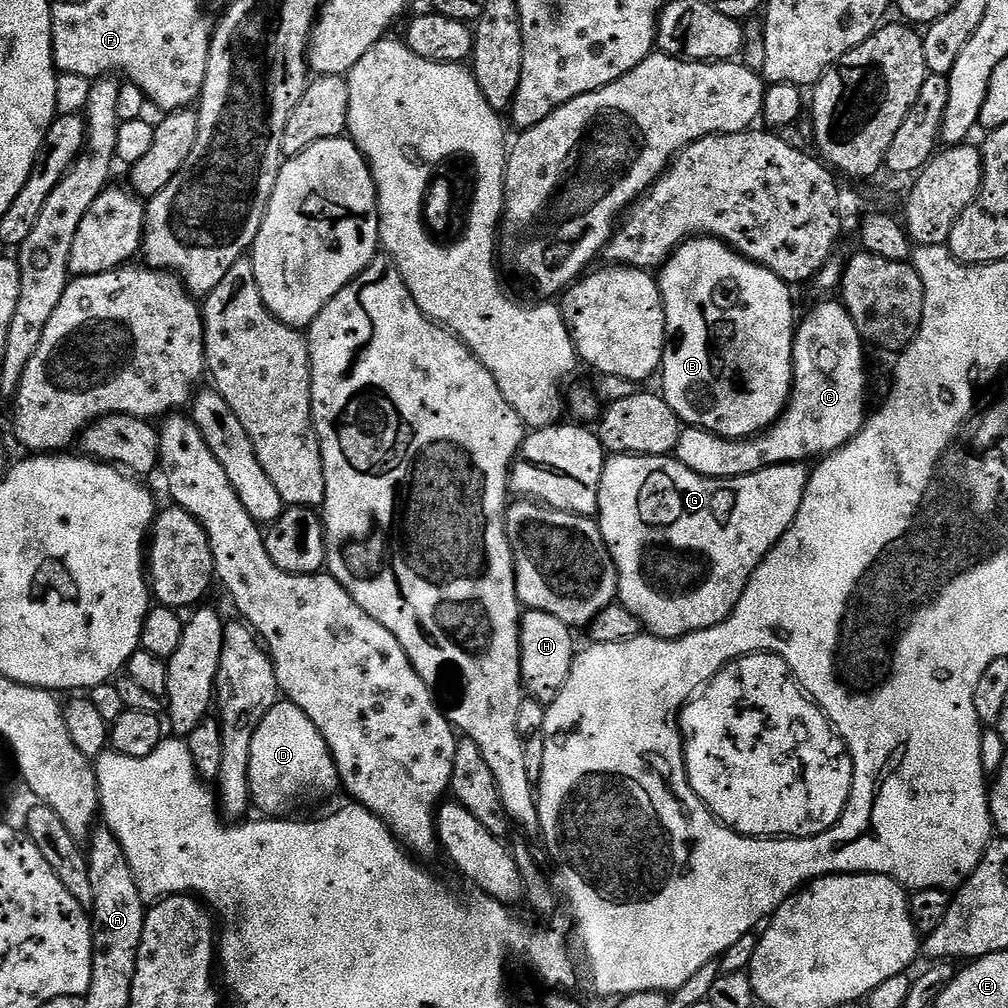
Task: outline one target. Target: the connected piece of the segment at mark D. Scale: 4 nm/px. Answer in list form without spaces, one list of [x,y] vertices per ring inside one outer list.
[[[278,702],[260,719],[258,730],[254,730],[254,742],[250,742],[250,774],[248,785],[252,795],[251,803],[257,813],[268,818],[284,818],[289,815],[291,808],[299,804],[312,804],[315,800],[324,800],[332,796],[341,787],[340,775],[332,752],[326,746],[326,738],[318,734],[318,726],[298,710],[298,706],[287,702]]]

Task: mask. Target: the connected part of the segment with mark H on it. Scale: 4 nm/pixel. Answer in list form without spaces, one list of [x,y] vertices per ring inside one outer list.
[[[533,608],[520,613],[520,679],[525,693],[547,706],[570,678],[572,663],[578,651],[573,629],[562,618]]]

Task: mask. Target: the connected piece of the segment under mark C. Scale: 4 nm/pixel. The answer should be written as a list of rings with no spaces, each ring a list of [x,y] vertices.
[[[839,299],[824,300],[821,304],[816,304],[808,313],[803,313],[802,319],[797,323],[796,330],[792,338],[792,392],[789,396],[788,405],[784,409],[783,414],[775,421],[771,428],[760,433],[758,436],[749,436],[747,440],[727,440],[721,436],[715,436],[712,432],[707,432],[705,428],[685,427],[680,433],[676,450],[675,459],[679,460],[682,466],[686,466],[690,470],[694,470],[703,476],[710,478],[734,478],[735,476],[745,476],[746,474],[754,474],[763,468],[770,466],[778,466],[779,464],[799,464],[801,462],[811,461],[811,456],[815,458],[823,457],[830,452],[836,452],[842,445],[848,444],[864,427],[864,421],[868,417],[868,409],[866,410],[866,400],[868,398],[868,376],[866,374],[866,358],[864,356],[864,348],[866,342],[858,334],[858,326],[854,326],[854,318],[850,318],[850,314],[845,310],[843,303]]]

